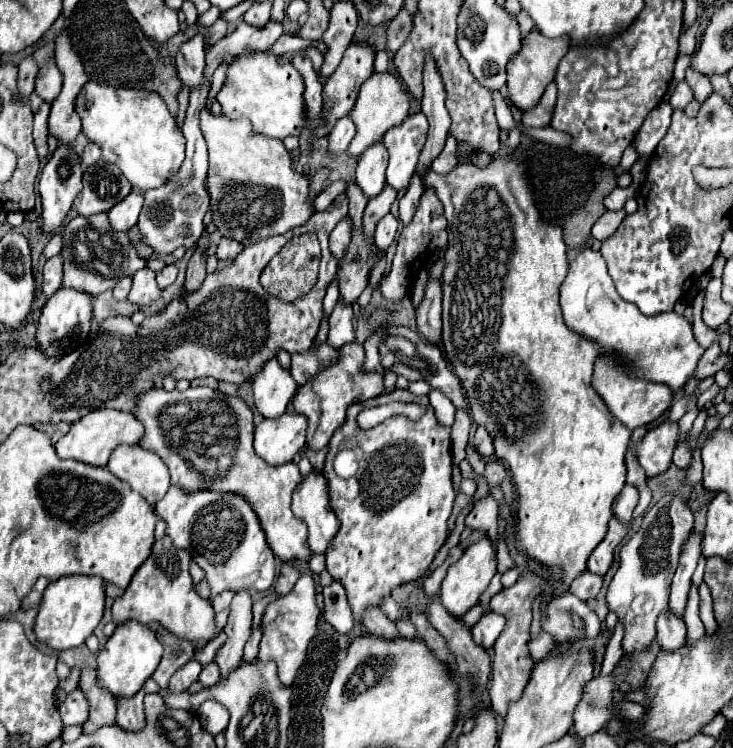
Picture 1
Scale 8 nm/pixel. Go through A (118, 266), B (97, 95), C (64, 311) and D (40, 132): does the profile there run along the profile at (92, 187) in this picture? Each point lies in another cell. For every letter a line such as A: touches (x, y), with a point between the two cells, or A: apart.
A: touches (92, 214)
B: touches (121, 171)
C: apart
D: apart

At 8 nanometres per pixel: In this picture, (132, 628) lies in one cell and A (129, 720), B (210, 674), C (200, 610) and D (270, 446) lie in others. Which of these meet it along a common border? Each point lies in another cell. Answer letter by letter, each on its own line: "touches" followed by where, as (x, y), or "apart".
A: touches (131, 695)
B: apart
C: touches (131, 621)
D: apart

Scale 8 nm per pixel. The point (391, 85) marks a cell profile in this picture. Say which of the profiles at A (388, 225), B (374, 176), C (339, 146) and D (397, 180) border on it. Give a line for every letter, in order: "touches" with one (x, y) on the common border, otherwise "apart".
A: apart
B: touches (368, 148)
C: touches (355, 131)
D: touches (394, 126)

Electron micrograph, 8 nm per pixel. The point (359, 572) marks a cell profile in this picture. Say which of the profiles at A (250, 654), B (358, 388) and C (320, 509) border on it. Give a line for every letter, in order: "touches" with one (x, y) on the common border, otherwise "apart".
A: apart
B: touches (346, 412)
C: touches (332, 509)

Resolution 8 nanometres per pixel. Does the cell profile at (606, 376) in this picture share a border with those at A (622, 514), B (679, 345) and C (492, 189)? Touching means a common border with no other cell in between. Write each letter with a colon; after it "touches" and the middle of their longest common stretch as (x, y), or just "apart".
A: apart
B: touches (636, 377)
C: touches (604, 401)

